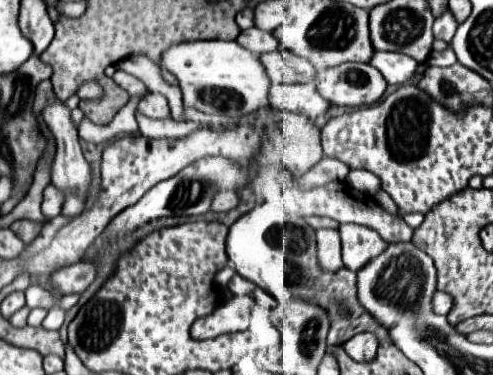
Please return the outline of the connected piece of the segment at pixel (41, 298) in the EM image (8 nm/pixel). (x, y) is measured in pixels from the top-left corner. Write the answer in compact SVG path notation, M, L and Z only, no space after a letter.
M31 284L31 286L25 290L25 296L27 296L27 306L29 306L29 308L41 306L41 308L47 310L47 308L53 306L53 298L47 296L47 292L41 290L41 288L37 288L35 284Z

